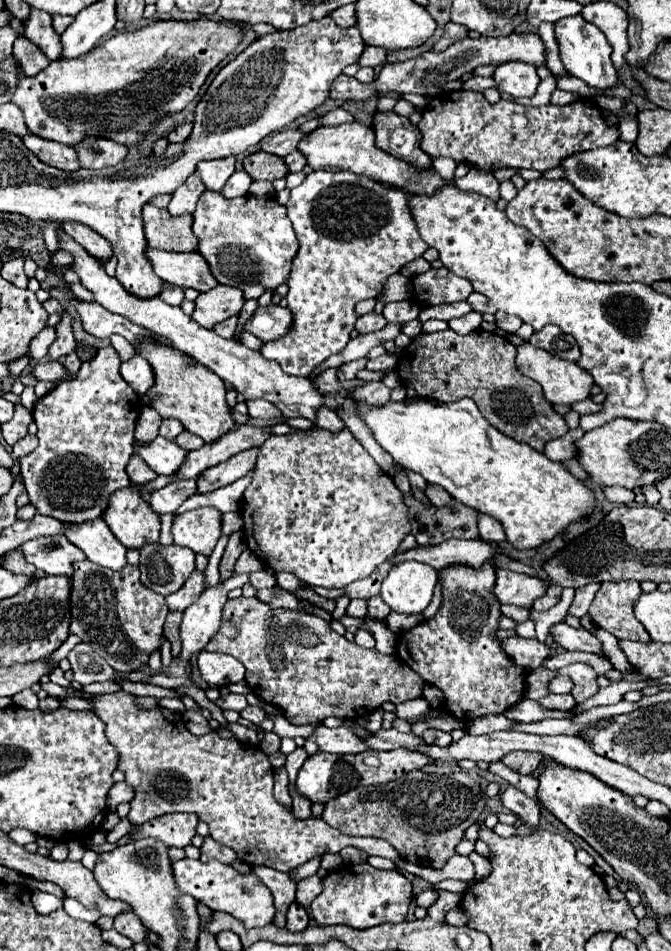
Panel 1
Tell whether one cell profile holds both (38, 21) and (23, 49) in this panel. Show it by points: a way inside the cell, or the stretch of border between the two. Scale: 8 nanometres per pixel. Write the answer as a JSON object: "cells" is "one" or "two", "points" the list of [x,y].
{"cells":"two","points":[[26,37],[34,45],[38,45],[38,47],[44,52],[44,55],[47,55],[47,58],[50,61]]}

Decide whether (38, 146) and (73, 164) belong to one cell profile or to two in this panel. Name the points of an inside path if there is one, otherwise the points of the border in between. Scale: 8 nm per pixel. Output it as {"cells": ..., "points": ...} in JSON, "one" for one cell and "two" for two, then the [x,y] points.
{"cells":"one","points":[[43,143],[68,165]]}

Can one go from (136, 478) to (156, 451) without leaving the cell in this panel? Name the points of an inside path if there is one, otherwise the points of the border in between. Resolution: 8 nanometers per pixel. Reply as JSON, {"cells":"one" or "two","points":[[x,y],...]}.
{"cells":"two","points":[[134,453],[137,453],[143,460],[146,460],[151,470],[158,475]]}

